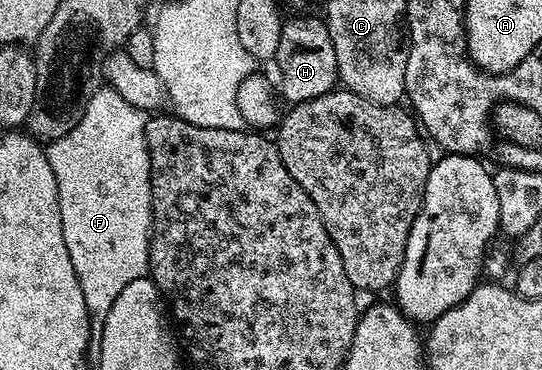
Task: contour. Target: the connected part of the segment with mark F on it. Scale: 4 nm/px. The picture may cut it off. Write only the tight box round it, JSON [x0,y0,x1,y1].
[47,85,153,337]

